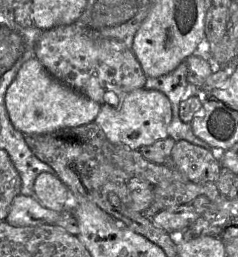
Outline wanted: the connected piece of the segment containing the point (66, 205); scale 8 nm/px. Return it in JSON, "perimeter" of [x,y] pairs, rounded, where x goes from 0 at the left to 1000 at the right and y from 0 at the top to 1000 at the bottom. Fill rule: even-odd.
{"perimeter":[[[168,673],[143,708],[143,747],[185,805],[256,829],[298,821],[298,743],[235,677]]]}

